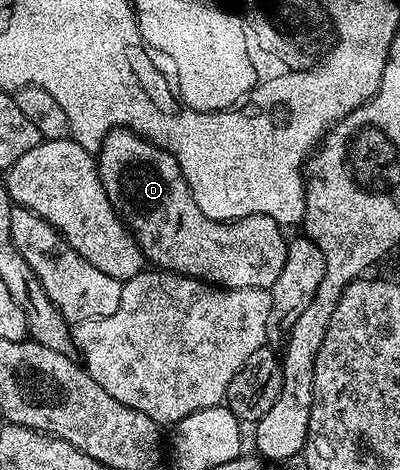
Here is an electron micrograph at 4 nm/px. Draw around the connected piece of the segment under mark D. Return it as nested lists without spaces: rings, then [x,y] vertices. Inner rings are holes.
[[[126,127],[116,130],[104,139],[98,152],[100,180],[106,189],[112,206],[120,212],[128,224],[145,260],[153,268],[162,271],[174,271],[177,275],[189,275],[191,279],[202,279],[217,287],[263,287],[270,289],[282,273],[286,259],[288,239],[283,235],[281,224],[265,215],[251,215],[231,223],[220,223],[216,219],[207,219],[198,209],[192,196],[190,185],[178,165],[178,161],[169,151],[162,150],[158,144],[137,135]]]

